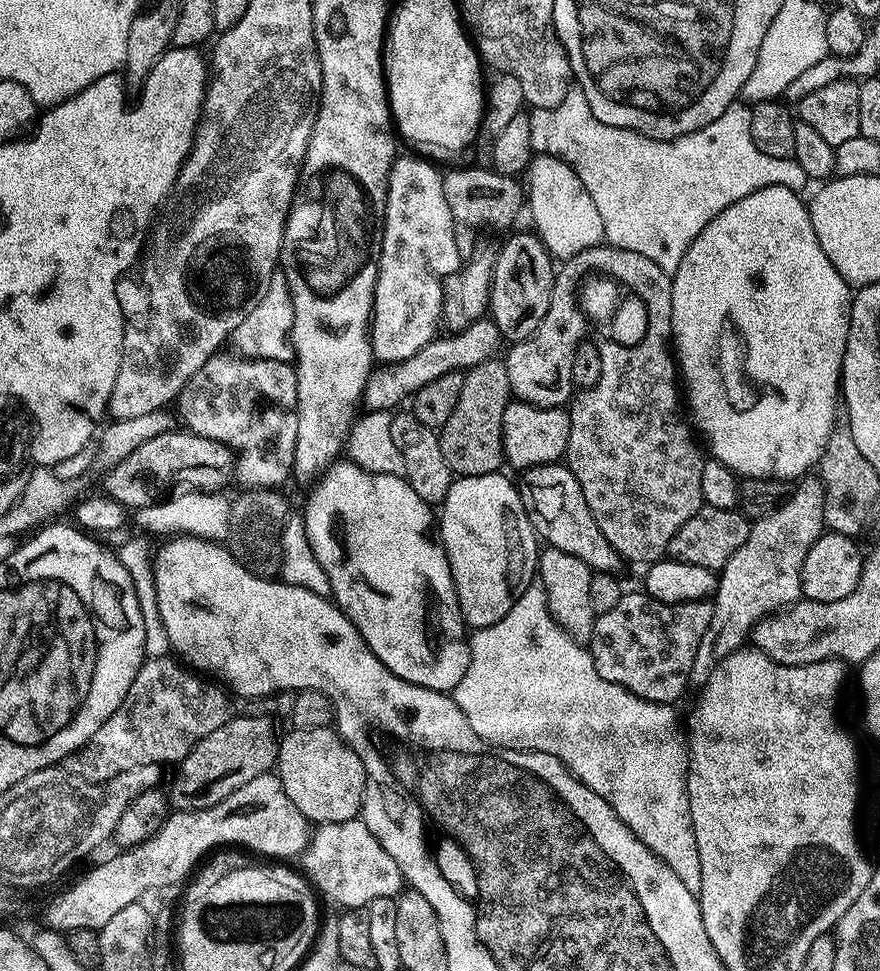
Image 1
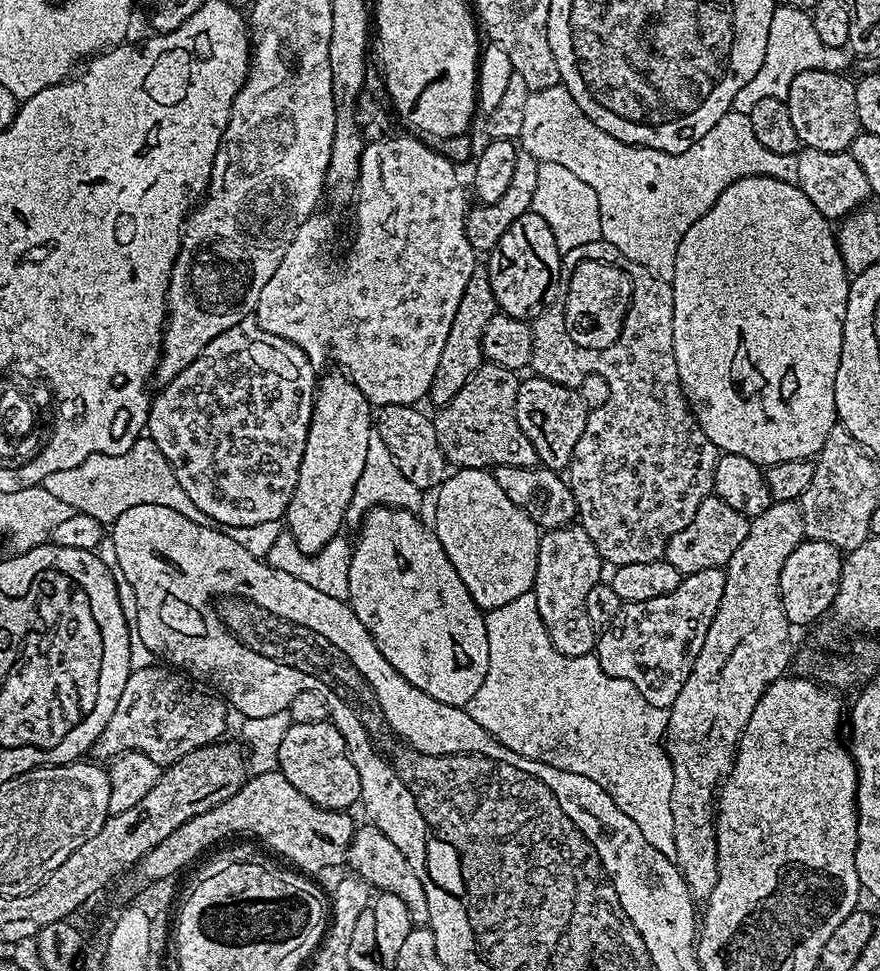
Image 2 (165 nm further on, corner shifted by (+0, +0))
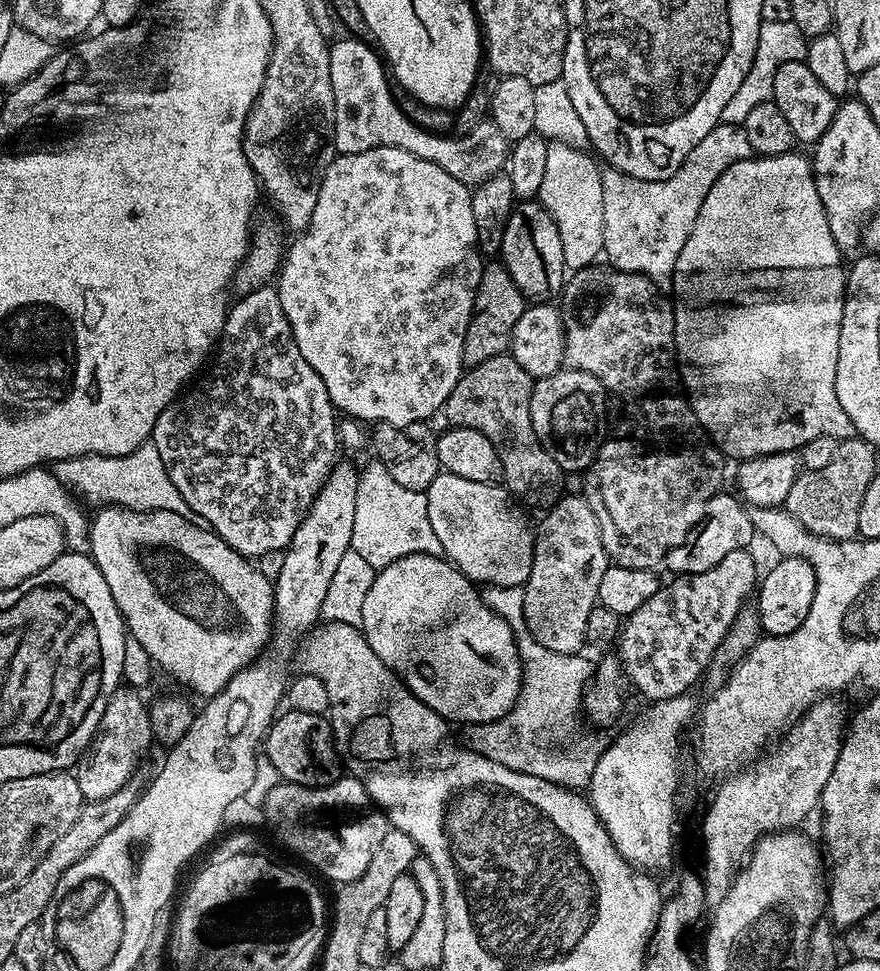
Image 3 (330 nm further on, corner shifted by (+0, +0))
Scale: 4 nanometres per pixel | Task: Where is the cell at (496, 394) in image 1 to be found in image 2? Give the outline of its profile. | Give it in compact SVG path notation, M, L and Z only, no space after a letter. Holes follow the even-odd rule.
M485 362L466 378L466 386L437 411L440 413L434 416L434 423L438 446L449 465L456 464L452 466L457 469L488 470L497 464L519 468L535 468L540 464L534 446L530 446L530 438L526 438L522 426L518 426L516 399L519 385L520 380L513 369Z

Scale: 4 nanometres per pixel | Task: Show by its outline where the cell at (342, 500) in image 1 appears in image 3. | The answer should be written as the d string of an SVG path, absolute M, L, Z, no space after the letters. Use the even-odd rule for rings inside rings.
M414 553L379 569L373 586L367 591L359 627L366 642L370 642L370 650L382 658L404 687L453 725L494 722L506 715L520 697L524 669L516 649L516 634L501 616L484 604L480 588L443 555Z

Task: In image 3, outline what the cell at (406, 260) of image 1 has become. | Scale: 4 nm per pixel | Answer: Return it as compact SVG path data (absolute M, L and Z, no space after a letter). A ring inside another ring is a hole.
M375 148L362 154L337 155L322 178L318 202L314 205L308 227L293 240L296 241L293 244L291 241L278 273L282 310L290 322L294 342L298 342L298 350L302 350L302 358L306 358L318 378L322 378L326 394L330 394L332 399L332 407L337 413L350 414L353 420L369 420L372 426L389 424L401 428L431 421L431 416L443 409L446 398L450 398L450 390L454 390L466 368L466 326L470 326L482 267L480 249L476 246L474 206L469 185L458 182L458 178L450 178L442 166L434 166L434 162L426 162L426 158L418 158L401 148Z

